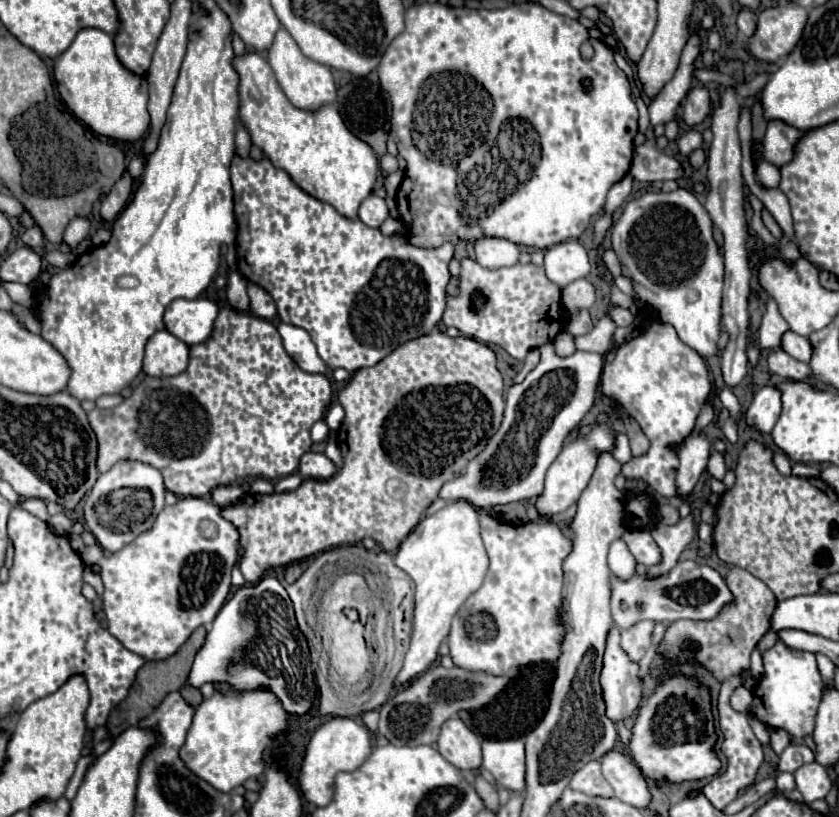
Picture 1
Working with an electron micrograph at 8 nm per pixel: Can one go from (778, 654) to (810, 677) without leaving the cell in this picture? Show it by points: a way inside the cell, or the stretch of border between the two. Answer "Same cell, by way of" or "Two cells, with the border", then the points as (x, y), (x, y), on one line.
Same cell, by way of (790, 667)

